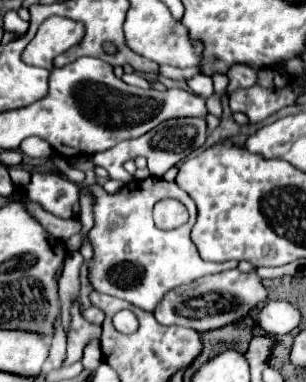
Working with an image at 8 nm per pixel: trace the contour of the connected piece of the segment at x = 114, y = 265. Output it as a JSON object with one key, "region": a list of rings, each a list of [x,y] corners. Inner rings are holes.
{"region":[[[146,178],[140,182],[132,180],[114,194],[108,194],[98,184],[84,188],[92,196],[94,214],[94,228],[88,232],[94,248],[94,258],[88,262],[88,278],[94,290],[122,298],[142,310],[152,310],[170,288],[238,266],[236,260],[206,262],[198,256],[198,250],[190,240],[190,230],[196,222],[196,206],[176,182],[166,182],[162,178]],[[162,198],[178,198],[188,208],[190,220],[170,232],[156,228],[152,220],[152,206]]]}

